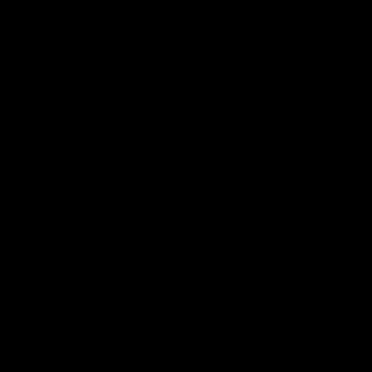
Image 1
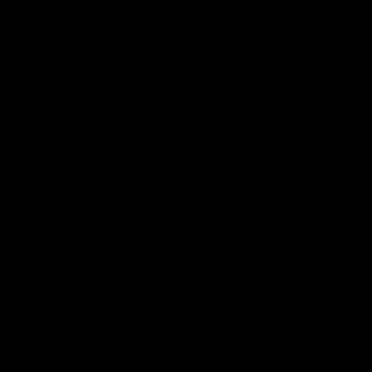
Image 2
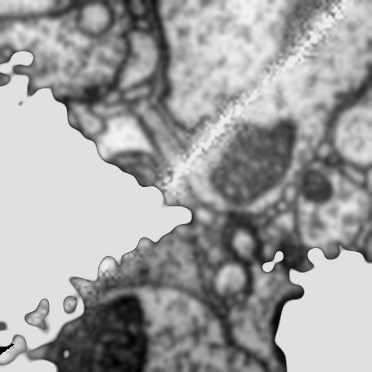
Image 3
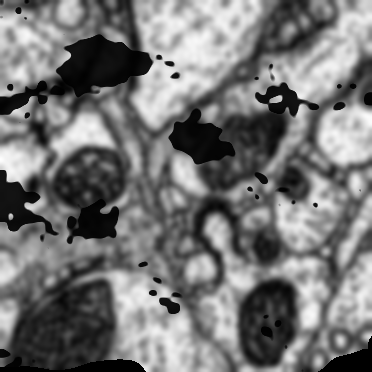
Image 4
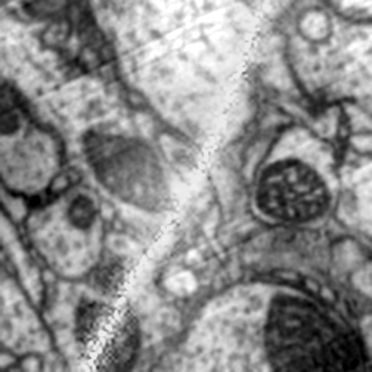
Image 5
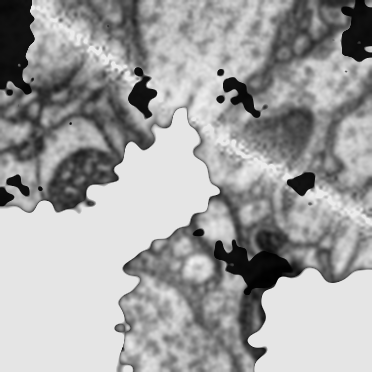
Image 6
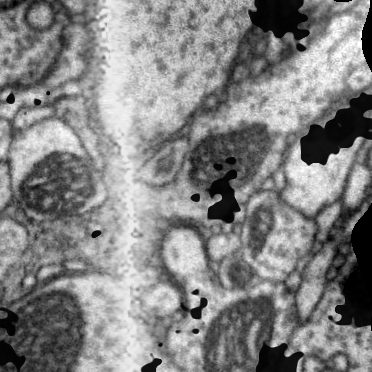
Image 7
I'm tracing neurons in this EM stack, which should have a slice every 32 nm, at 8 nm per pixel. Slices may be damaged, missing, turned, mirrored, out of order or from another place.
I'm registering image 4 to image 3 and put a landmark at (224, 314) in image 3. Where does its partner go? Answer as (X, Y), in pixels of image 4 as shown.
(194, 302)

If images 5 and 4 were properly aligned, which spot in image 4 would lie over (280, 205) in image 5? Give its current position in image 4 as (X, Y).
(100, 193)

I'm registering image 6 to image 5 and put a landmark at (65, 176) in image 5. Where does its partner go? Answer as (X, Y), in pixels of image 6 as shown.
(328, 158)

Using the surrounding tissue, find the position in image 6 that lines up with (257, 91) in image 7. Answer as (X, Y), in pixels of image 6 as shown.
(300, 72)

